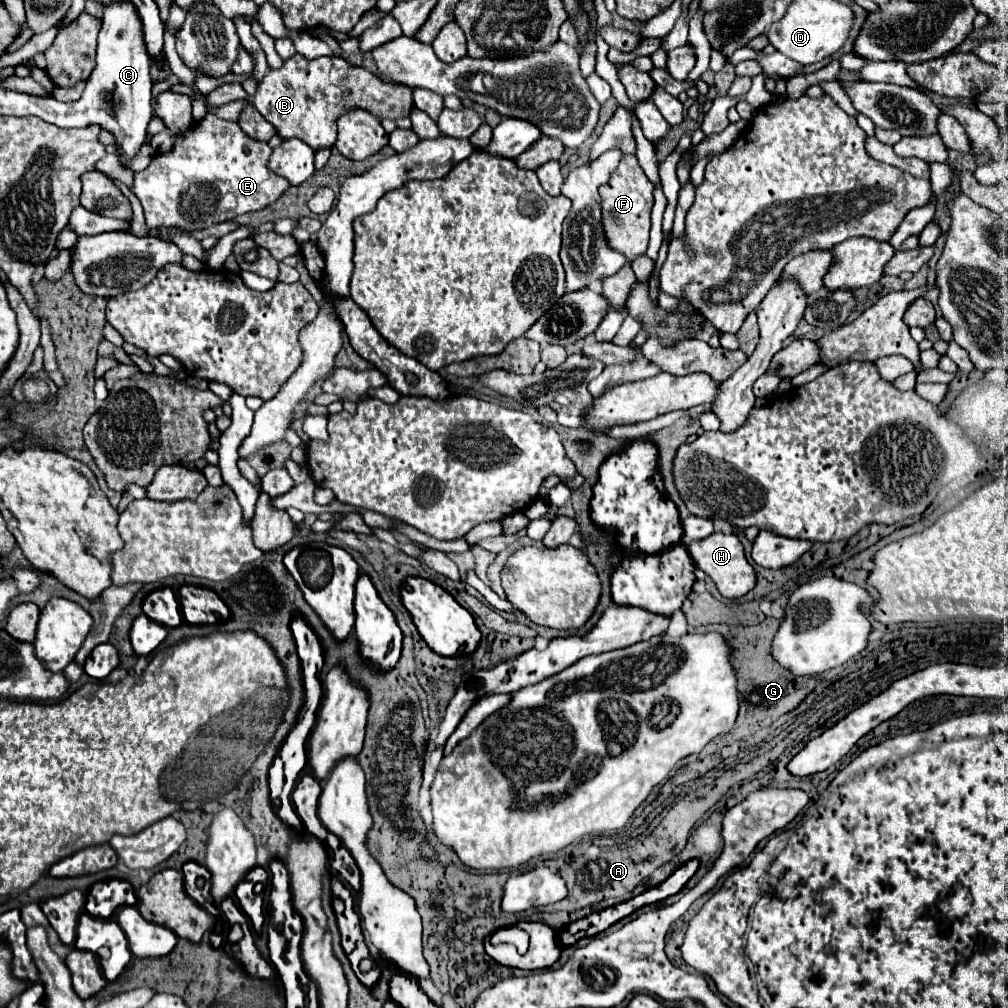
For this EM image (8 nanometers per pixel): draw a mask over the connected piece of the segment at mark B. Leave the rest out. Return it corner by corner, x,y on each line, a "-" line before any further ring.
302,55
290,57
280,69
270,69
258,91
252,97
256,109
274,125
278,137
298,137
314,151
332,149
336,143
336,121
352,109
364,109
378,121
406,117
412,103
412,89
408,85
384,81
364,67
352,67
340,57
320,57
306,61

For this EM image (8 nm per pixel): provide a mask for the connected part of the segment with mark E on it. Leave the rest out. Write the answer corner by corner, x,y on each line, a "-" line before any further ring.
206,115
192,129
176,137
170,153
154,155
144,171
134,173
132,191
142,201
150,229
178,227
184,231
200,231
264,209
290,187
286,179
270,173
270,155
272,149
268,143
250,139
234,121

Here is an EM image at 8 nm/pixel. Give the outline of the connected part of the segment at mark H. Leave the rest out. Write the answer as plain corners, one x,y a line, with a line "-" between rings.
712,533
712,535
706,537
706,539
700,539
700,541
690,543
690,545
688,545
688,551
690,551
694,563
696,563
706,575
710,575
710,579
716,583
716,587
718,587
718,591
720,591
722,597
738,599
738,597
744,597
748,591
754,589
754,585
756,585
754,567
746,561
746,557
744,557
744,547
742,547
742,543
738,541
736,535

